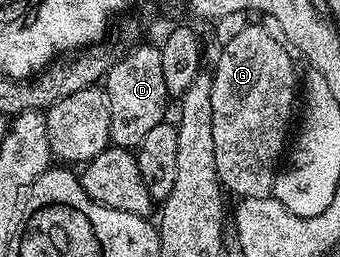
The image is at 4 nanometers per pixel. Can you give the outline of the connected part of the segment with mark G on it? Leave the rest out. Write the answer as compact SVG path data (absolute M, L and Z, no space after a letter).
M251 24L248 28L233 33L228 38L227 45L219 52L219 61L216 62L215 68L213 67L211 78L213 154L217 162L219 182L230 195L232 192L235 198L245 200L272 195L276 187L277 165L288 143L286 132L291 124L291 107L295 104L295 96L297 100L297 76L295 80L295 64L291 61L292 53L285 47L284 41L270 27L268 28Z

